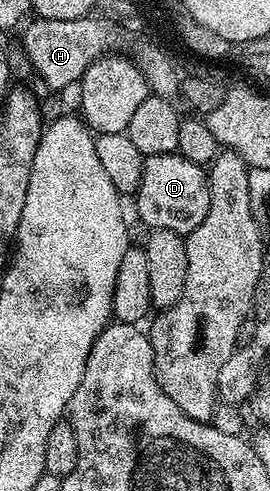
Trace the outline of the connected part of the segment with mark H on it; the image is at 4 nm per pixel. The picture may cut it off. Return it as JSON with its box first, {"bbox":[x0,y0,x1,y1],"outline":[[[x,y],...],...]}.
{"bbox":[22,16,120,92],"outline":[[[89,16],[78,20],[36,18],[23,27],[22,53],[30,60],[30,64],[34,64],[36,77],[41,78],[52,91],[60,92],[67,86],[75,87],[94,59],[104,57],[117,47],[115,45],[120,40],[119,32],[107,22],[107,17],[96,17]]]}

